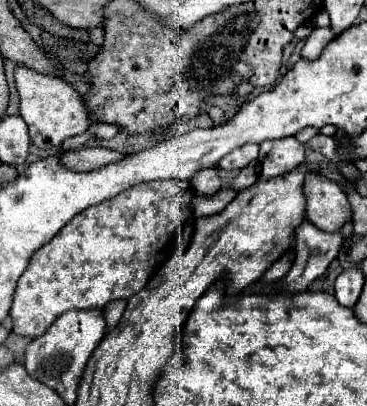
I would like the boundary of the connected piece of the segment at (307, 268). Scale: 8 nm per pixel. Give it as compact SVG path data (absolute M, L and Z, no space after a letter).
M308 220L296 232L296 260L290 272L282 278L286 292L302 292L310 282L326 272L330 262L346 248L346 238L338 232L322 232Z

